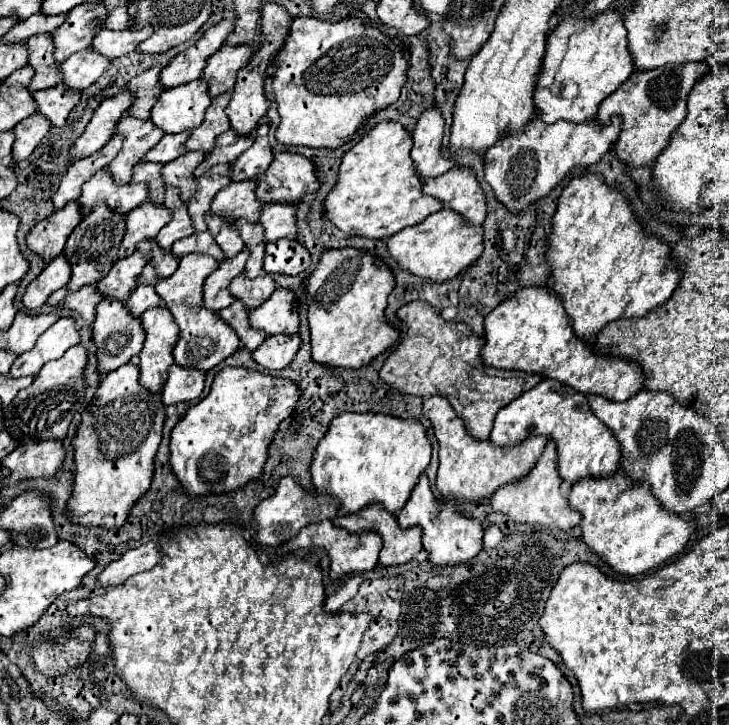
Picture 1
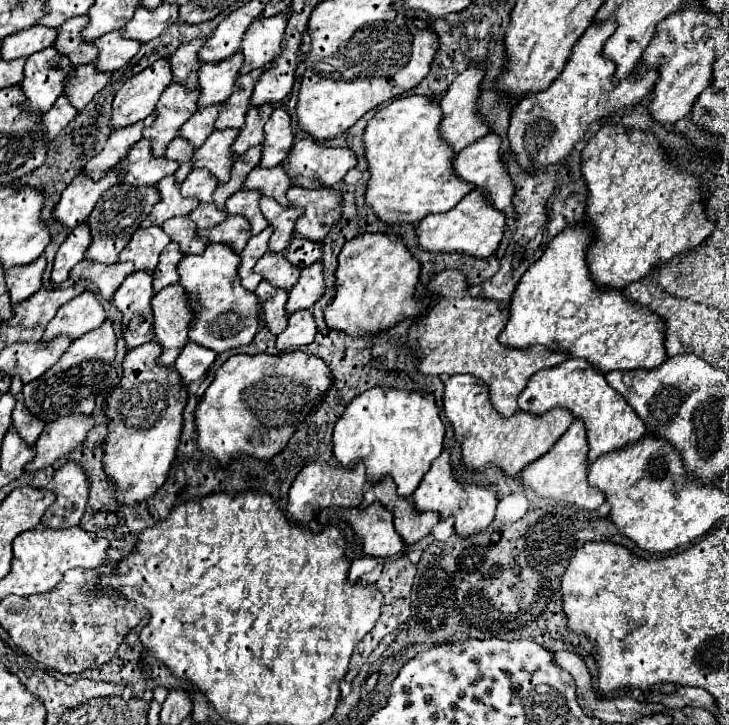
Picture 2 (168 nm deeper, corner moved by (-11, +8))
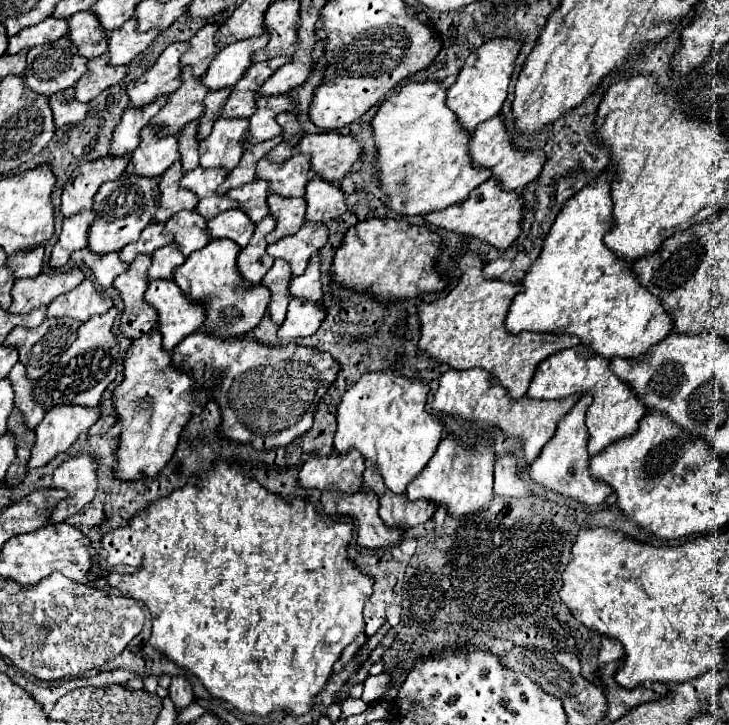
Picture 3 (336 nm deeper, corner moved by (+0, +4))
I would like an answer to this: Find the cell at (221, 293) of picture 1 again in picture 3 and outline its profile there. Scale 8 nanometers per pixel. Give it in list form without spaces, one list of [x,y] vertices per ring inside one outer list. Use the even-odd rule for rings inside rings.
[[[266,215],[258,225],[256,231],[248,243],[248,247],[242,249],[240,257],[238,257],[238,269],[240,273],[250,281],[250,283],[258,283],[262,281],[264,273],[268,273],[268,269],[274,263],[274,257],[266,253],[266,235],[276,227],[274,217]]]

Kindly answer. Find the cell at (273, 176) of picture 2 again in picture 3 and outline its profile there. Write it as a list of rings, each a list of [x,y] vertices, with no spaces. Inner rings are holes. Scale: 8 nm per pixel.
[[[296,153],[288,161],[274,163],[262,159],[256,167],[256,179],[270,181],[270,193],[284,197],[304,197],[304,185],[308,183],[308,173],[312,165],[304,153]]]

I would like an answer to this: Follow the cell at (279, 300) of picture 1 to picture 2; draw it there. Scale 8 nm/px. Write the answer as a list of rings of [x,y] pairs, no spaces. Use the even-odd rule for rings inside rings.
[[[321,261],[305,267],[299,275],[299,281],[289,289],[289,299],[285,305],[287,315],[299,311],[299,309],[309,309],[321,295],[323,295],[323,275],[321,275]]]

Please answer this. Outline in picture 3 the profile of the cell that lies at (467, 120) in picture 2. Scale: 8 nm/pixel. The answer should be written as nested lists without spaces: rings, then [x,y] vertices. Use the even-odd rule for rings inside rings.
[[[492,37],[470,53],[456,83],[448,89],[448,107],[458,115],[458,121],[464,125],[464,129],[474,131],[476,125],[500,113],[520,49],[522,41],[516,41],[514,37]]]

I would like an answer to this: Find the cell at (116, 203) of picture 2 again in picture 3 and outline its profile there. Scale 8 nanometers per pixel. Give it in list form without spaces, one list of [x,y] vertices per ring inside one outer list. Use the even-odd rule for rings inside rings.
[[[124,173],[116,181],[104,183],[96,197],[94,197],[94,213],[96,219],[88,233],[88,247],[94,253],[110,253],[120,251],[124,245],[136,241],[142,233],[142,229],[152,221],[156,215],[156,209],[160,207],[160,177],[132,177],[130,173]]]

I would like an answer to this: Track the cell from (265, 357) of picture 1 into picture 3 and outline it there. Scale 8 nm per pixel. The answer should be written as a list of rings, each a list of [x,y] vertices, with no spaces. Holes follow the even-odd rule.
[[[290,301],[288,315],[278,329],[278,337],[284,341],[294,341],[298,337],[308,337],[318,331],[324,321],[324,307],[320,301]]]

